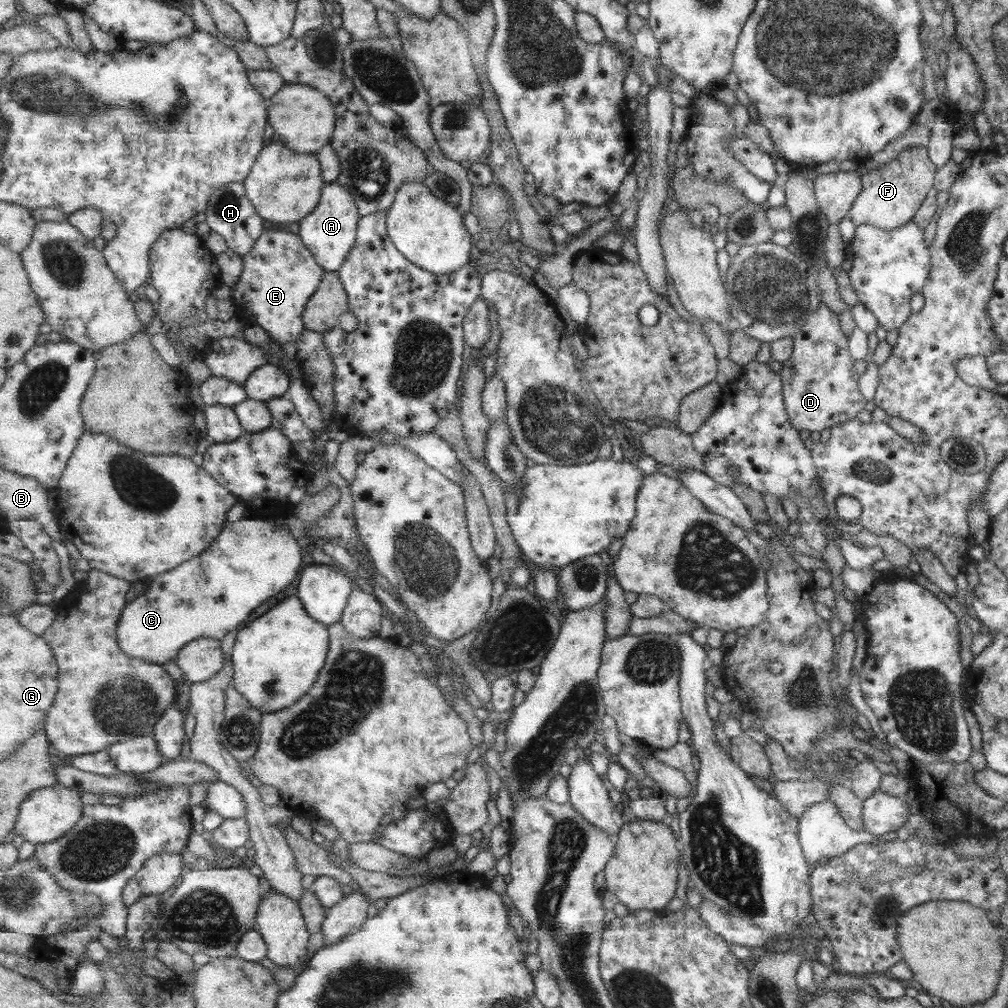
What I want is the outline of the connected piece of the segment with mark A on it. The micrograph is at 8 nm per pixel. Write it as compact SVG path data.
M327 183L320 205L299 222L298 233L316 261L326 270L338 272L357 244L358 227L362 216L356 199L348 188L338 183Z

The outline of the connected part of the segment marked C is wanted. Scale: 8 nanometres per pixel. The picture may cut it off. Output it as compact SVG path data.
M249 516L227 522L223 532L207 551L171 571L165 571L154 577L149 588L128 604L117 627L117 641L129 657L159 665L176 660L179 652L194 640L201 638L220 640L231 630L235 628L239 630L239 624L247 622L253 608L259 610L259 606L265 600L287 588L299 576L301 566L303 566L303 542L295 539L287 526L263 519L252 520Z

